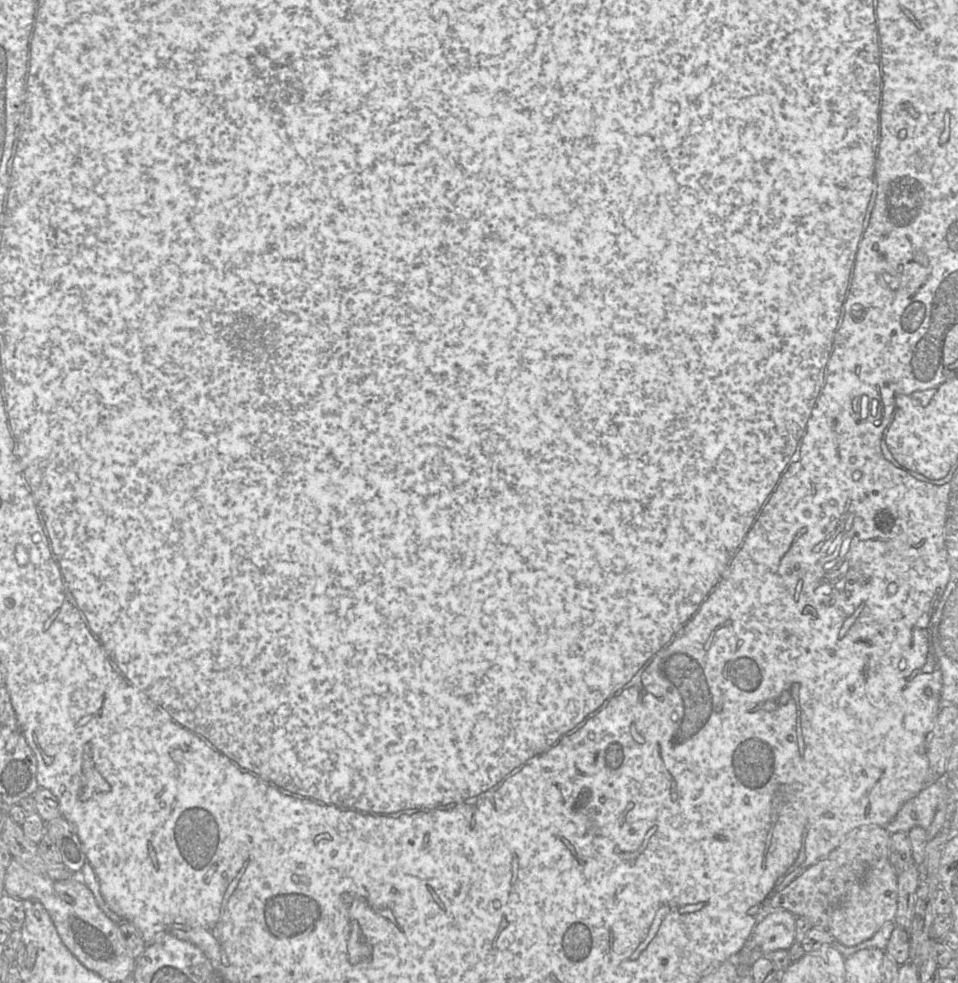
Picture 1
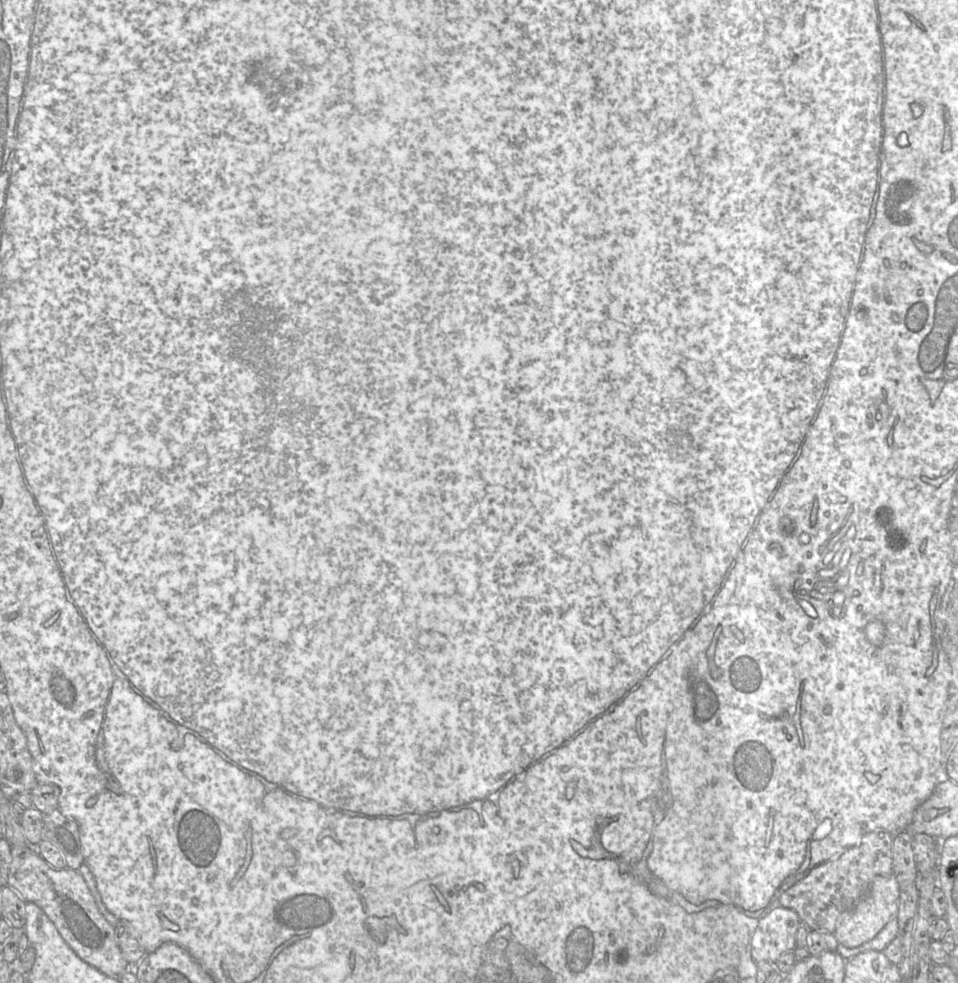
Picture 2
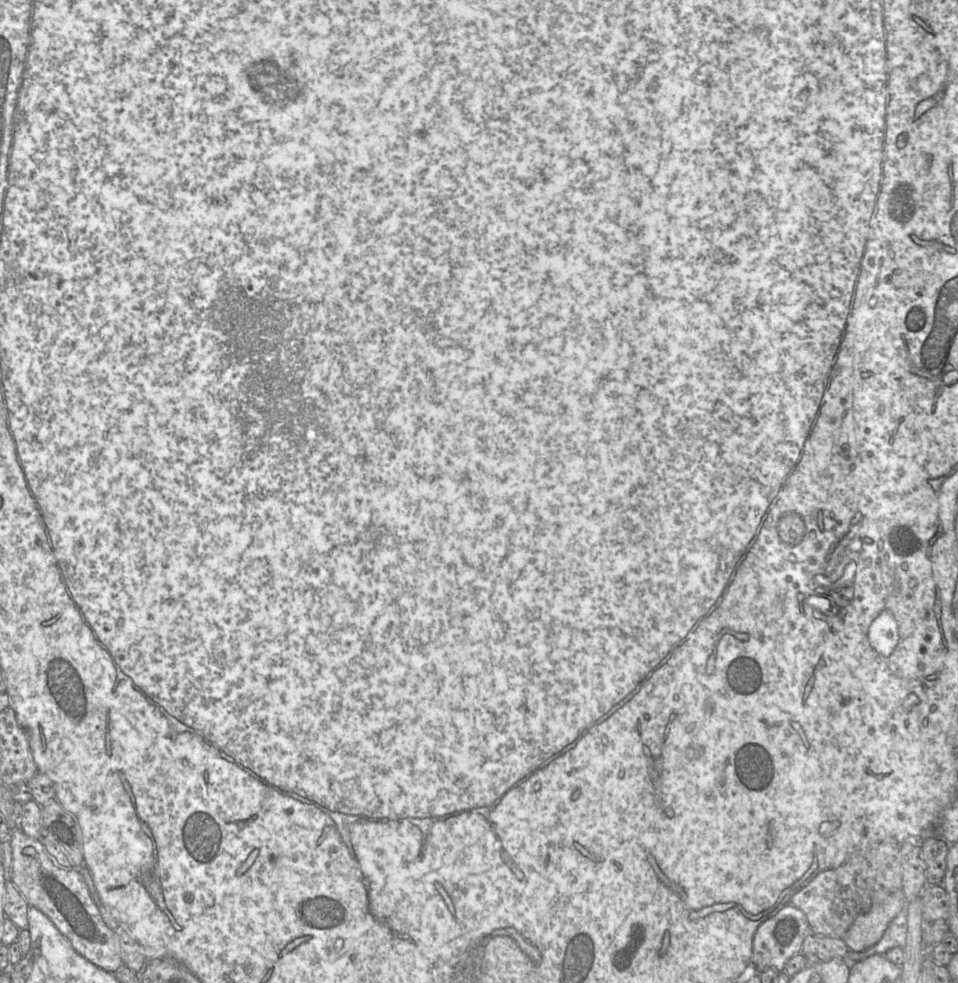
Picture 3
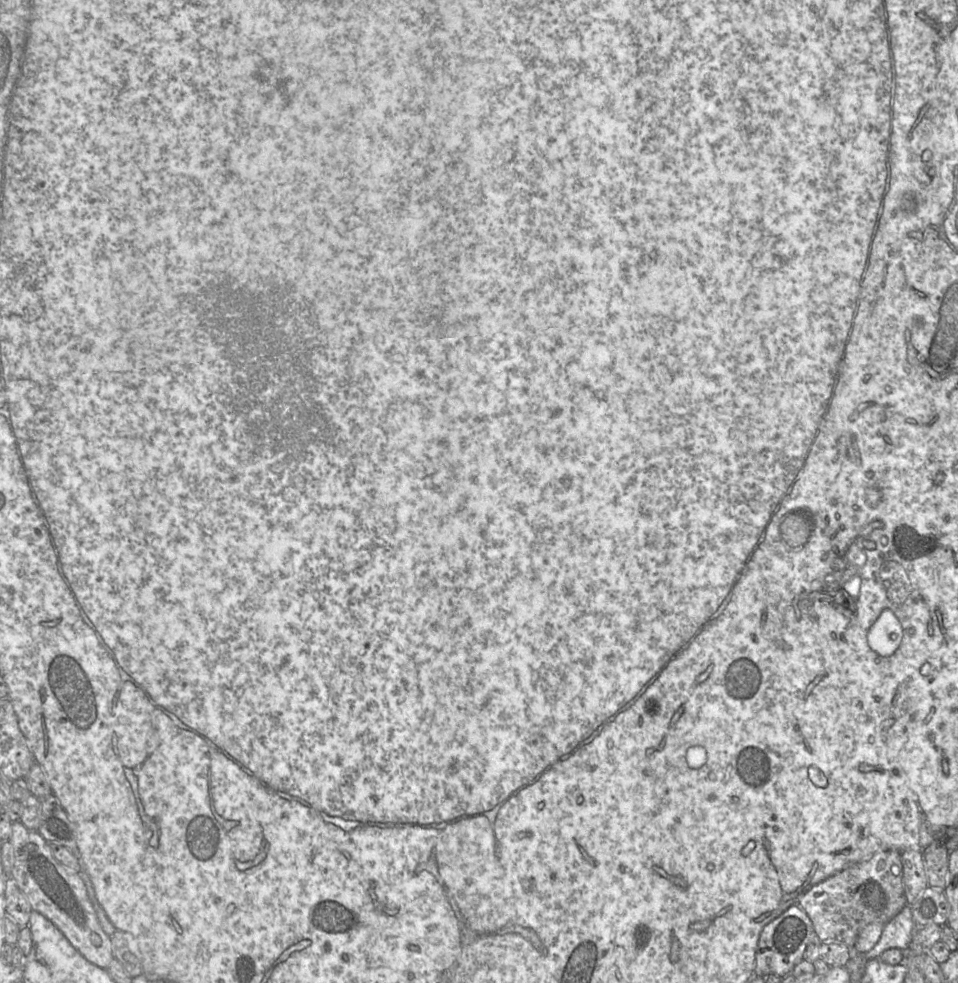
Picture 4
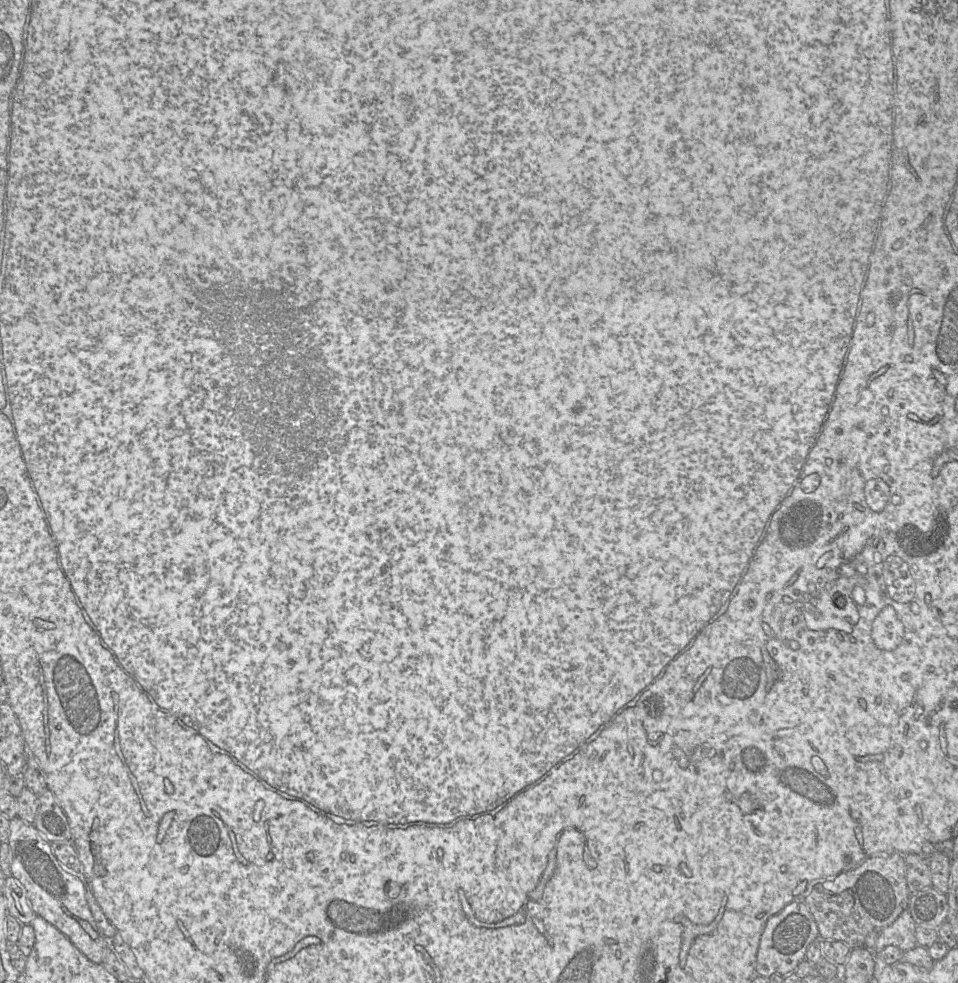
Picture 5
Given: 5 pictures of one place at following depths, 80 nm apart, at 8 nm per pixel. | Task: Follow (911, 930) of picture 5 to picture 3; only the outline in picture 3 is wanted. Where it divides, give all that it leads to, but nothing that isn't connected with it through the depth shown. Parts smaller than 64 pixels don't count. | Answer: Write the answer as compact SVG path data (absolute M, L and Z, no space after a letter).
M904 907L897 916L890 922L880 940L872 947L862 951L848 951L843 958L849 963L861 961L872 955L884 955L889 949L894 947L903 948L907 937L907 911Z

